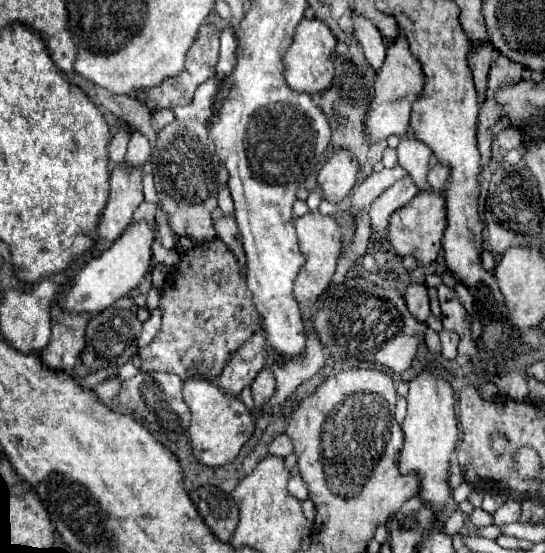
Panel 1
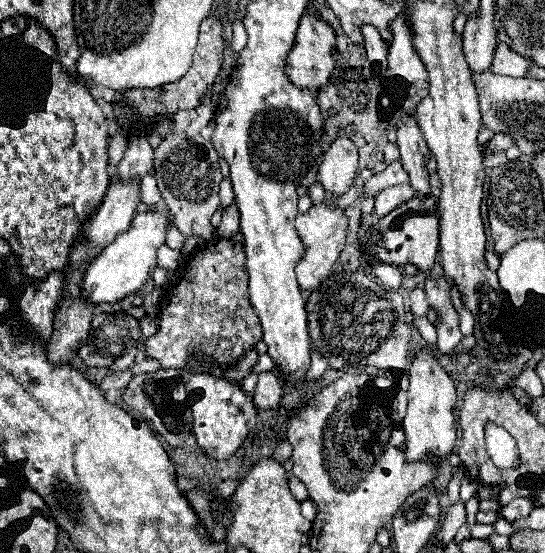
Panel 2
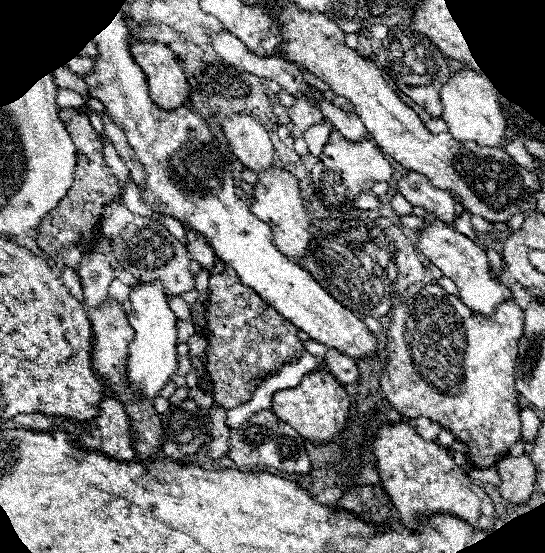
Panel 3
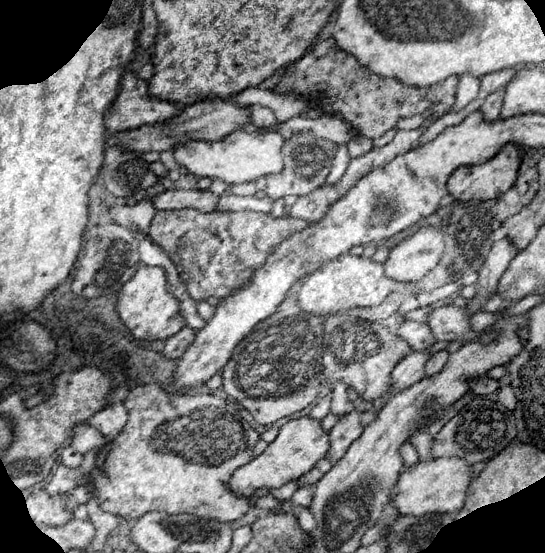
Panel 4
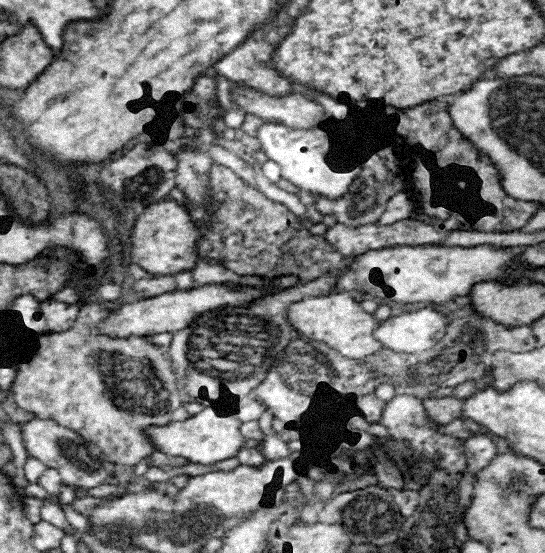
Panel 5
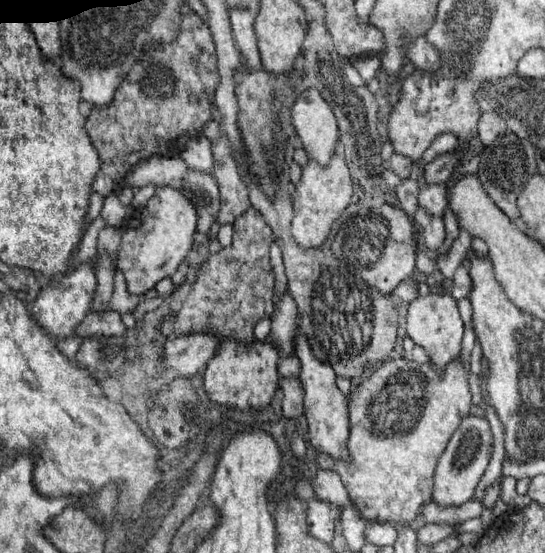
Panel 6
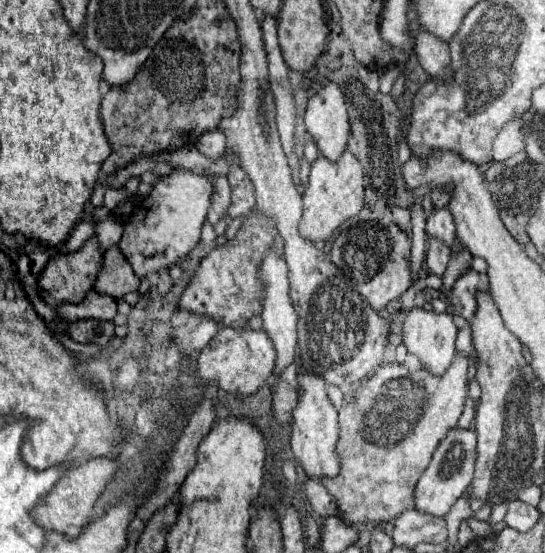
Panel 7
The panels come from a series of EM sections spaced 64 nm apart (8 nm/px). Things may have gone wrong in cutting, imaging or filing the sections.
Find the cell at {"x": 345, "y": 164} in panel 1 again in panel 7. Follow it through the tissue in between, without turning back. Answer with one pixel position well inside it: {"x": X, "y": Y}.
{"x": 327, "y": 119}

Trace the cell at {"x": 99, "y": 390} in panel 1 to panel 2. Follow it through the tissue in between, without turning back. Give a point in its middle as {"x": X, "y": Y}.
{"x": 112, "y": 382}

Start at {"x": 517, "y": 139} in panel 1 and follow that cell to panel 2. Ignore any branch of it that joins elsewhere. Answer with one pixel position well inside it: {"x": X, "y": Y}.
{"x": 501, "y": 142}

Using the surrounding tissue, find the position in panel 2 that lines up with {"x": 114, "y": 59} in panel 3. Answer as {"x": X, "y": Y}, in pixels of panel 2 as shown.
{"x": 284, "y": 8}

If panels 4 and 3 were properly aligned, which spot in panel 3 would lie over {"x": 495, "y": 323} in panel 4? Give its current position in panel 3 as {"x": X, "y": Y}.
{"x": 303, "y": 51}

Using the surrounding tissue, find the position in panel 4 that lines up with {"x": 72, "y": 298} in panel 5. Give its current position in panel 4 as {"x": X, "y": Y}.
{"x": 113, "y": 401}

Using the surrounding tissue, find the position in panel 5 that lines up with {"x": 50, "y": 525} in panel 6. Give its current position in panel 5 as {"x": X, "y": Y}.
{"x": 37, "y": 40}

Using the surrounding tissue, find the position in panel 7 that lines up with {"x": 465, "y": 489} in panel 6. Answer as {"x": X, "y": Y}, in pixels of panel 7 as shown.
{"x": 443, "y": 507}

